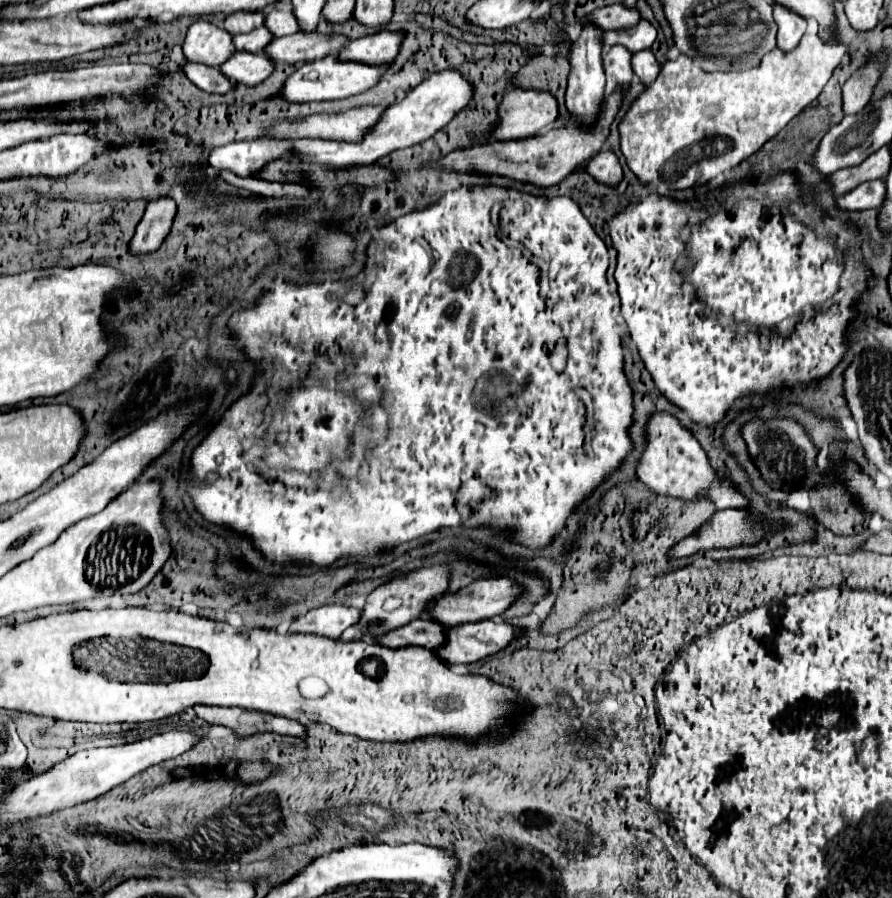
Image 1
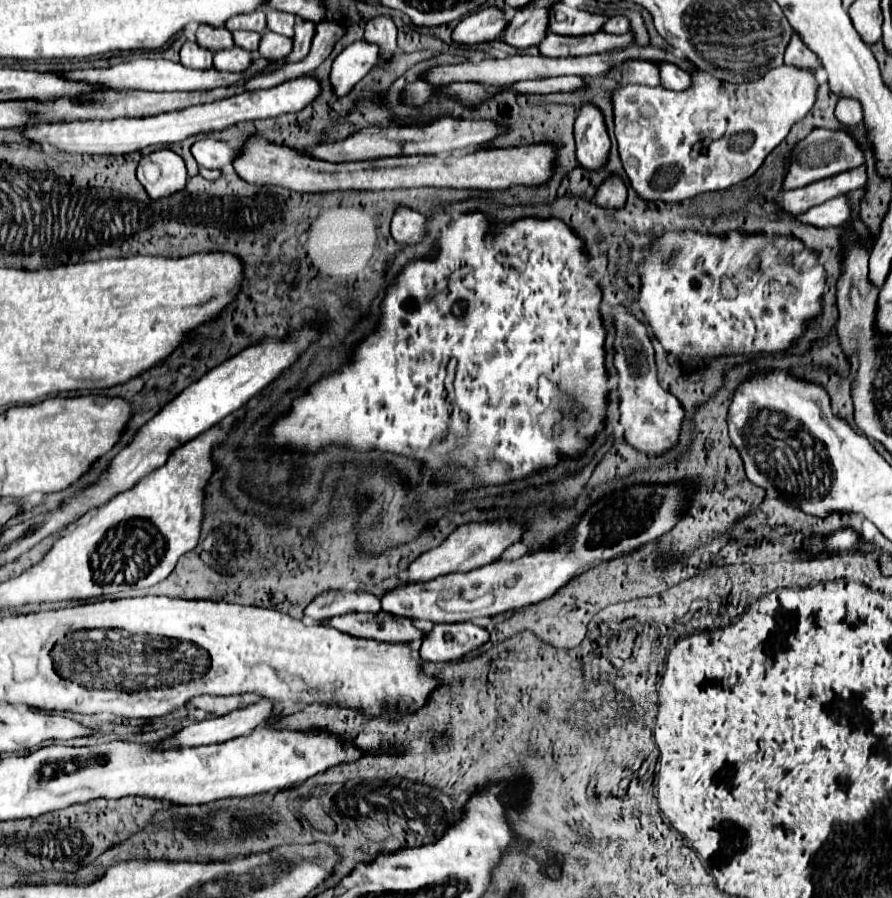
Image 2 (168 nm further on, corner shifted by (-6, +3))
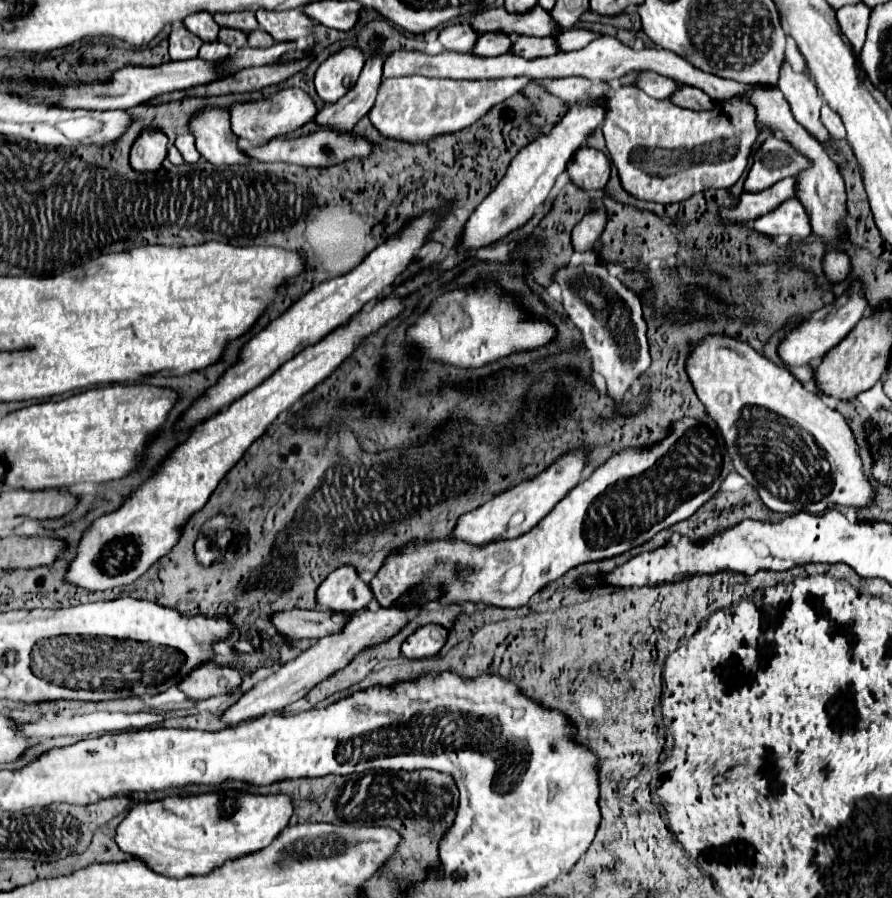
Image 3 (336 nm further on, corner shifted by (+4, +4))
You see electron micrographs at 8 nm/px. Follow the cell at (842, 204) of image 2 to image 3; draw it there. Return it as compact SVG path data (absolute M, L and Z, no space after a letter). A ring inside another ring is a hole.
M788 198L772 212L756 218L752 222L752 228L758 230L760 234L768 234L774 238L784 234L784 236L802 240L810 234L808 214L804 212L804 208L800 206L800 202L796 198Z

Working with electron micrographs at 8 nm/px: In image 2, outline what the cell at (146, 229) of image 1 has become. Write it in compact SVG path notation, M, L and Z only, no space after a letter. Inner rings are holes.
M162 149L142 157L138 165L138 181L144 185L150 199L170 197L186 187L186 167L174 151Z

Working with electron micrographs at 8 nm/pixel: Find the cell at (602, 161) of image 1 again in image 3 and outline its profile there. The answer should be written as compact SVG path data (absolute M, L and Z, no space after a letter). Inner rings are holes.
M596 208L592 214L586 214L572 230L572 246L576 252L588 252L600 238L606 226L606 210Z

